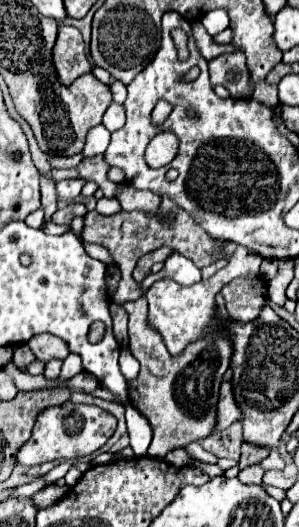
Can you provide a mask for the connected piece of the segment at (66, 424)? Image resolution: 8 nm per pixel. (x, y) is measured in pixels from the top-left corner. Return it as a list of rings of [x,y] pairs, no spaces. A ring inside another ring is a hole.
[[[68,402],[56,408],[46,408],[36,418],[30,440],[20,446],[20,452],[16,454],[16,462],[22,466],[36,466],[50,460],[88,456],[98,448],[102,448],[106,440],[114,434],[114,430],[116,430],[116,418],[110,412],[92,404]]]

